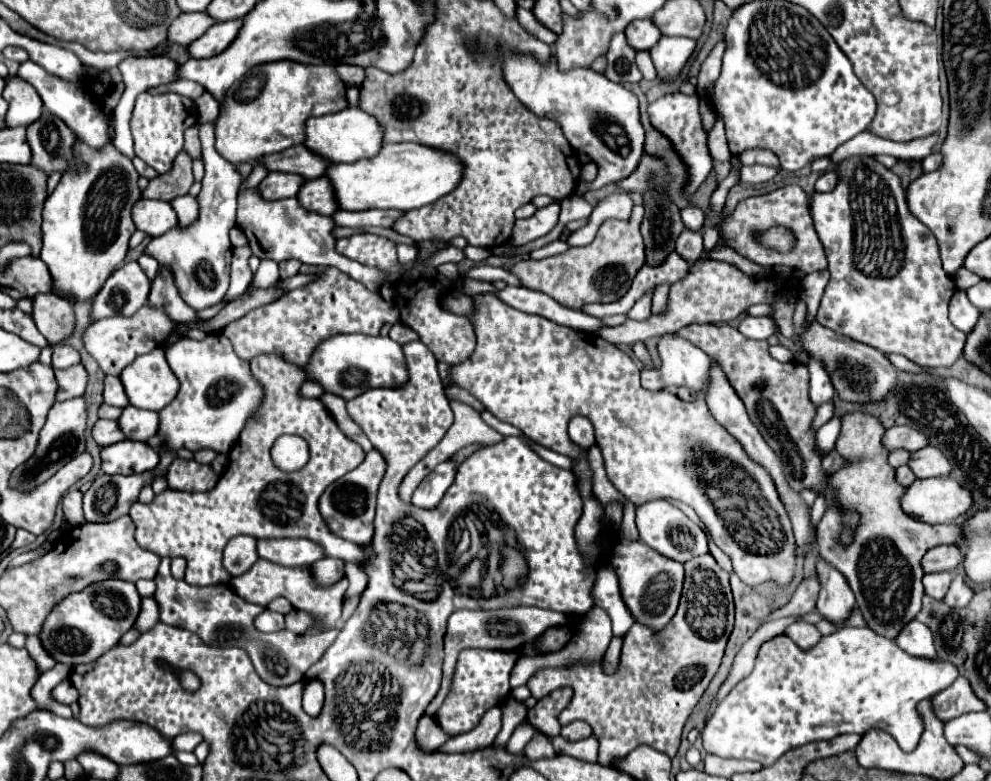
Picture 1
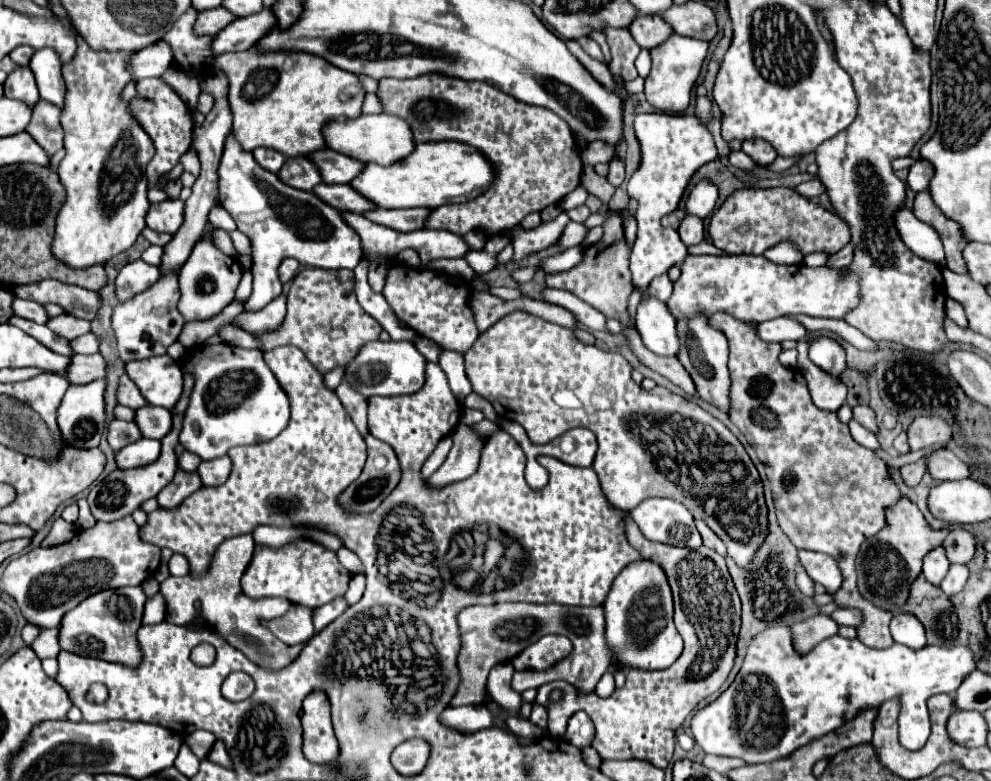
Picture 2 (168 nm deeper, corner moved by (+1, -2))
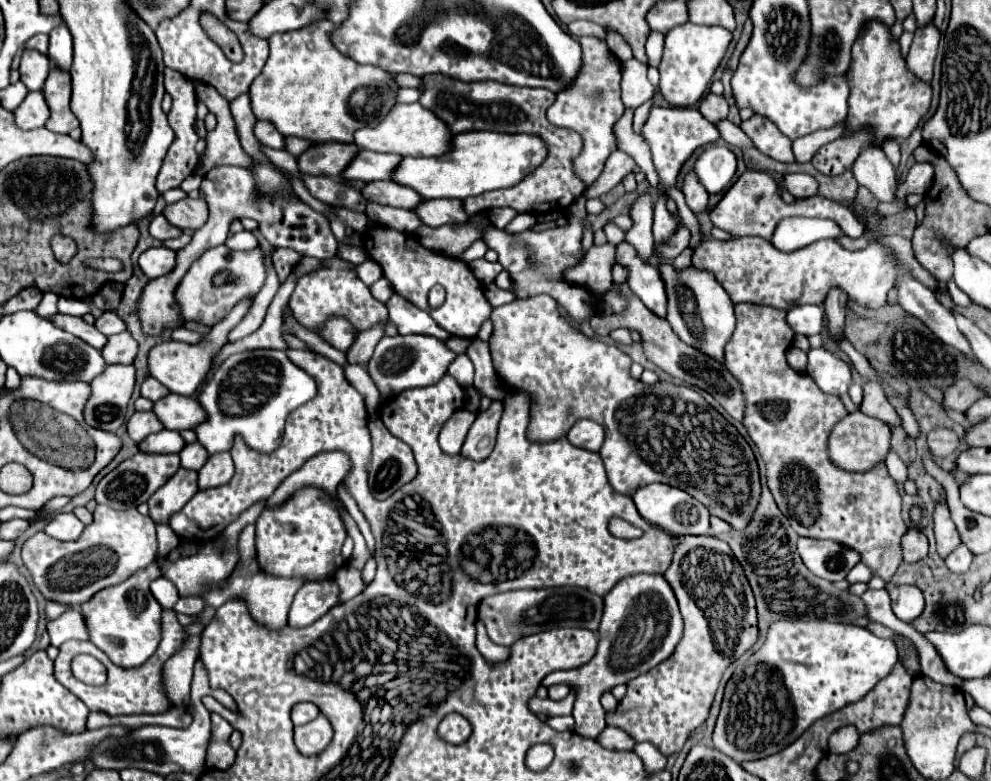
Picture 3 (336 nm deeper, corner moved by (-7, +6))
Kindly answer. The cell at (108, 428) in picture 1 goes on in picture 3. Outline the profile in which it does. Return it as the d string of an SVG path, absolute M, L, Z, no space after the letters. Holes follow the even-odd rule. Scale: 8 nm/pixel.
M146 411L146 413L134 413L132 417L130 417L130 421L128 421L128 435L130 435L130 439L132 441L136 441L136 443L140 443L144 437L148 437L150 433L158 433L158 431L162 431L164 429L164 425L162 423L158 423L158 419L156 419L156 415L152 413L152 411Z

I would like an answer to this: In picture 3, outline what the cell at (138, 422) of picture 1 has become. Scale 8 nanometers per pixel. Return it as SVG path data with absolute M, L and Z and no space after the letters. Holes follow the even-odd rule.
M174 393L156 401L152 411L160 419L160 423L172 431L194 429L196 425L200 425L206 419L204 409L200 407L200 403L194 397L182 397L182 395L174 395Z

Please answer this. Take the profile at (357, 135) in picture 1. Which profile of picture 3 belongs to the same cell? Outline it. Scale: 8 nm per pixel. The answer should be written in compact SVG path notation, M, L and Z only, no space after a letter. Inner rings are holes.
M420 103L410 105L394 105L392 111L376 125L376 127L362 127L354 133L354 143L360 149L380 151L380 153L396 153L396 155L410 155L410 157L436 157L450 149L452 133L432 111L420 107Z

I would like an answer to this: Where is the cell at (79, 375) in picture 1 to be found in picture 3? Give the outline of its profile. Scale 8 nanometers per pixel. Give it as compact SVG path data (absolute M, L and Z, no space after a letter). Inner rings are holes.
M120 333L120 335L112 335L108 337L106 345L102 347L102 357L108 365L120 363L120 365L130 365L136 357L136 341L130 337L130 333Z

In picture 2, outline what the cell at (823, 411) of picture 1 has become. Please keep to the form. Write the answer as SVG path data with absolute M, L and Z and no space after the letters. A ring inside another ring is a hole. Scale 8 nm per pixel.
M798 341L798 369L804 373L812 401L820 409L838 411L846 401L846 385L808 359L808 343Z

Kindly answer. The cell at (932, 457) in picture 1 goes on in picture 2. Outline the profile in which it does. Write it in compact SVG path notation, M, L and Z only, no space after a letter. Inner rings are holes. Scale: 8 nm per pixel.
M940 449L928 455L928 473L938 481L956 481L970 477L972 469L950 449Z

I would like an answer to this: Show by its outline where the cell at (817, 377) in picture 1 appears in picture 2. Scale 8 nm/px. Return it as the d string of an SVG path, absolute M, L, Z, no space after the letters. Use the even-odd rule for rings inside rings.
M818 337L810 343L810 359L832 377L840 377L846 369L846 353L840 343L830 337Z

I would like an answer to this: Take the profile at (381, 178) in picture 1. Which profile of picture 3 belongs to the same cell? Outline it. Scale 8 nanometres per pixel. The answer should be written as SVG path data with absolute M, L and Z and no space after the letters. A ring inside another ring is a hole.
M466 131L452 137L452 149L440 157L404 157L392 171L392 181L414 189L424 199L466 199L484 191L512 187L544 161L546 147L532 135Z

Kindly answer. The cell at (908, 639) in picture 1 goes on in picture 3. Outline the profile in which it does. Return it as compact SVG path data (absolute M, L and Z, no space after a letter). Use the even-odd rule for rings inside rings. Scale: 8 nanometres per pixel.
M900 585L900 587L890 587L888 593L892 599L892 611L900 621L912 623L914 619L918 619L922 615L924 597L922 597L922 591L918 587Z

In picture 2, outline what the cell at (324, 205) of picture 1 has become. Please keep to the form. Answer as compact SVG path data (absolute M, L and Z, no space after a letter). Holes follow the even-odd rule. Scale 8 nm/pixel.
M320 183L314 187L314 193L328 203L330 207L338 211L352 211L352 213L366 213L370 209L376 209L376 203L370 199L364 199L352 185L326 185Z

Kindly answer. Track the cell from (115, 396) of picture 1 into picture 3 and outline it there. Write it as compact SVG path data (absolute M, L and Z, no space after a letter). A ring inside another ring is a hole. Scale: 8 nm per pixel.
M146 377L140 385L140 395L150 399L150 401L158 401L162 399L164 395L168 395L168 389L164 385L160 385L154 377Z

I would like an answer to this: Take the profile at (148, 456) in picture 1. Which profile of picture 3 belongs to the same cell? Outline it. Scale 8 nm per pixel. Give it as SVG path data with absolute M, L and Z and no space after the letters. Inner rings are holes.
M162 429L160 433L148 435L144 441L138 443L142 453L180 453L184 447L184 441L180 433Z

